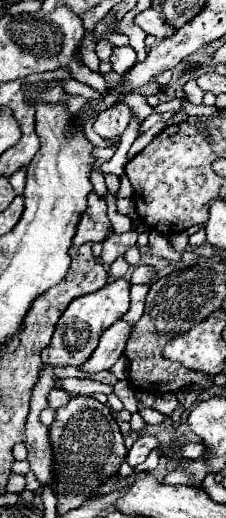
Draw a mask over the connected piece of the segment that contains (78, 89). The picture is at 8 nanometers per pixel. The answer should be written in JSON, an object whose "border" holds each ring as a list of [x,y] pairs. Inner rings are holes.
{"border":[[[70,79],[69,81],[66,81],[63,86],[65,87],[65,91],[70,95],[80,95],[86,100],[99,98],[99,93],[97,91],[77,80]]]}

